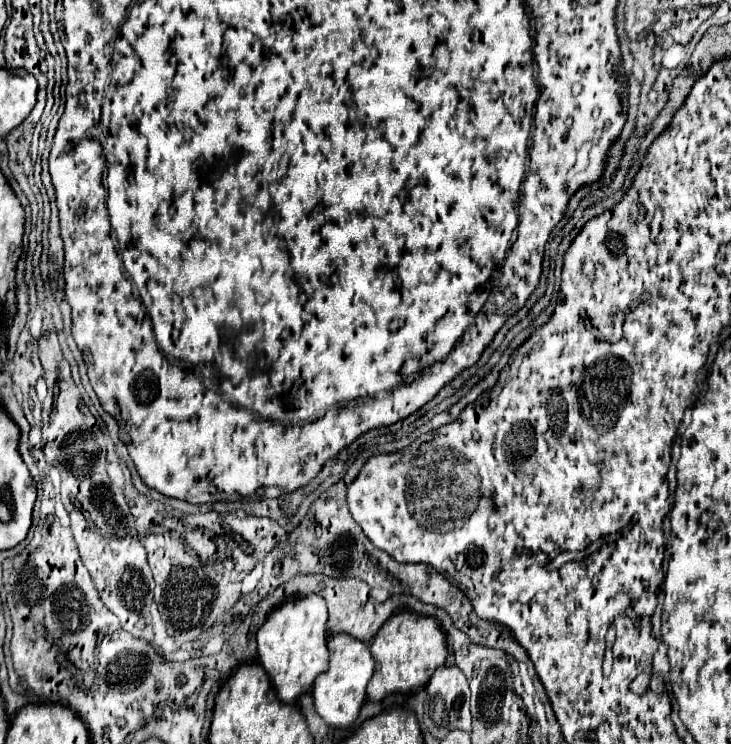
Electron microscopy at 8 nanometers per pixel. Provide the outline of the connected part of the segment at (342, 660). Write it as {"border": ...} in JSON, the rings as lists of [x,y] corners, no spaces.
{"border":[[[337,634],[329,638],[329,670],[321,674],[315,684],[313,684],[313,700],[315,700],[315,710],[319,716],[335,728],[347,728],[355,722],[359,708],[365,702],[365,686],[369,678],[373,676],[373,656],[369,652],[369,646],[347,636],[347,634]]]}

